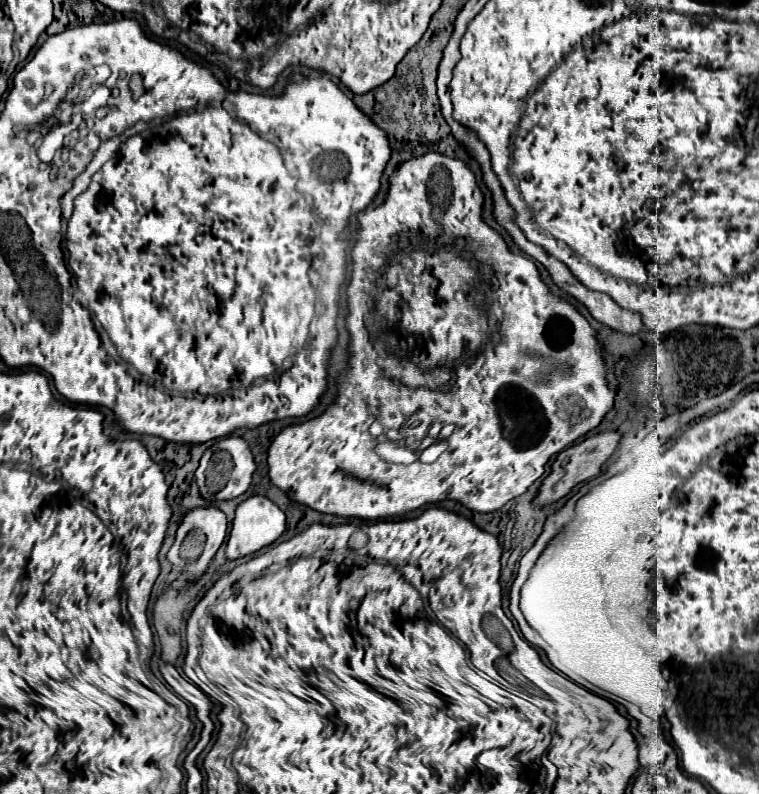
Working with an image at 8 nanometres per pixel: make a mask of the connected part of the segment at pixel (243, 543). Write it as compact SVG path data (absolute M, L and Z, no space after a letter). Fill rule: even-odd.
M254 495L254 497L246 499L244 503L240 503L238 509L236 509L236 519L234 519L232 529L230 529L230 537L228 537L228 545L226 545L226 555L228 555L230 561L254 555L256 551L276 543L276 539L284 531L286 531L286 515L284 515L284 511L280 511L280 507L274 505L268 497Z

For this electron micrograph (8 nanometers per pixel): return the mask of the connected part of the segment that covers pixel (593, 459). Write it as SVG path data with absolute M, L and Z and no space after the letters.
M604 431L604 433L598 433L598 435L594 435L594 437L586 437L582 443L576 443L576 445L564 449L564 451L556 457L556 461L552 463L552 473L542 481L540 491L538 491L536 499L534 499L534 505L536 505L536 507L552 505L552 503L556 503L558 499L566 497L578 483L598 477L600 471L602 471L602 465L604 465L604 463L608 461L608 457L616 451L618 441L620 441L620 435L618 435L616 431Z

